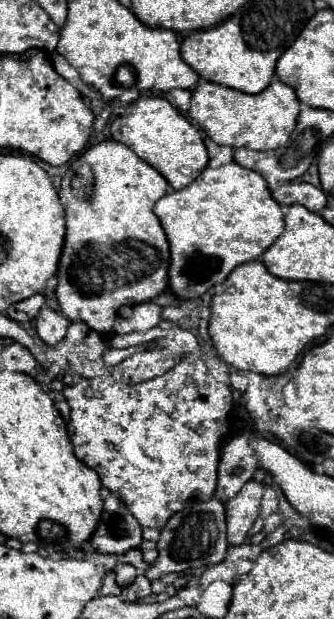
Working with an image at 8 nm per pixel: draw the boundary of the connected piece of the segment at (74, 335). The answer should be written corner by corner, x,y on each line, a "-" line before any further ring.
72,322
72,324
68,326
66,342
68,342
68,344
80,344
86,336
88,336
88,326
86,326
84,322

